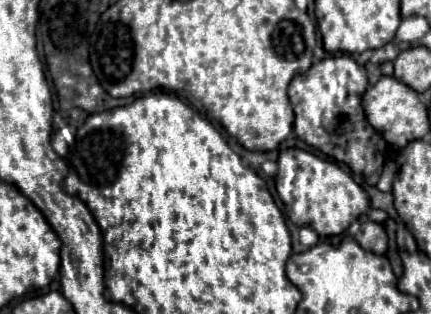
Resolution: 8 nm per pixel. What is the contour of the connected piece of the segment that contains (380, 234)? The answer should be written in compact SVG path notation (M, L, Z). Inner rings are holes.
M365 222L361 226L361 234L357 236L359 246L363 250L371 250L373 254L385 254L387 252L387 234L383 224L377 222Z

